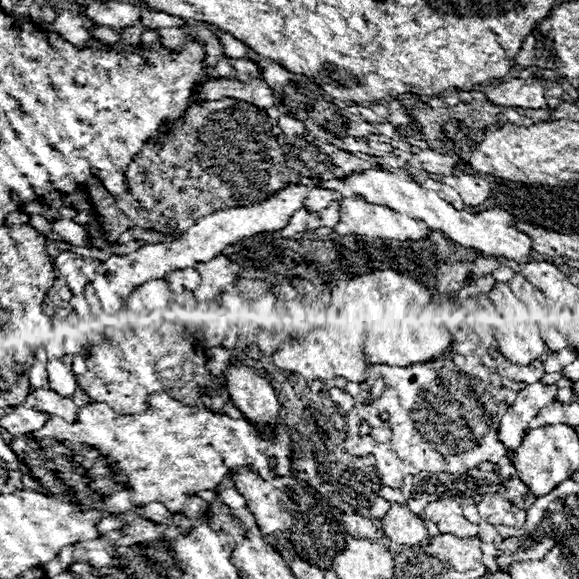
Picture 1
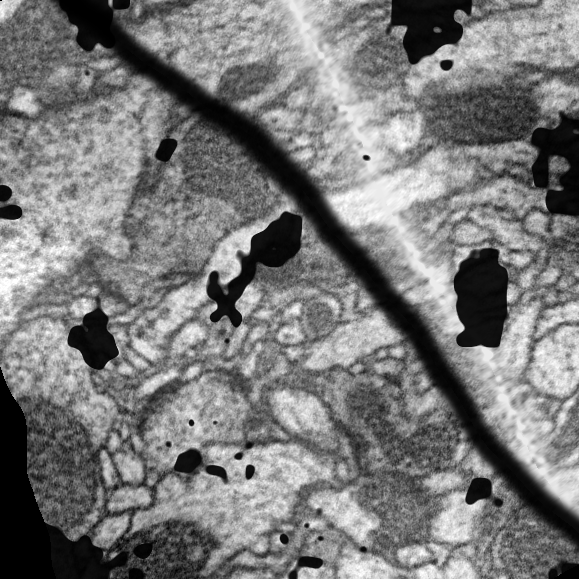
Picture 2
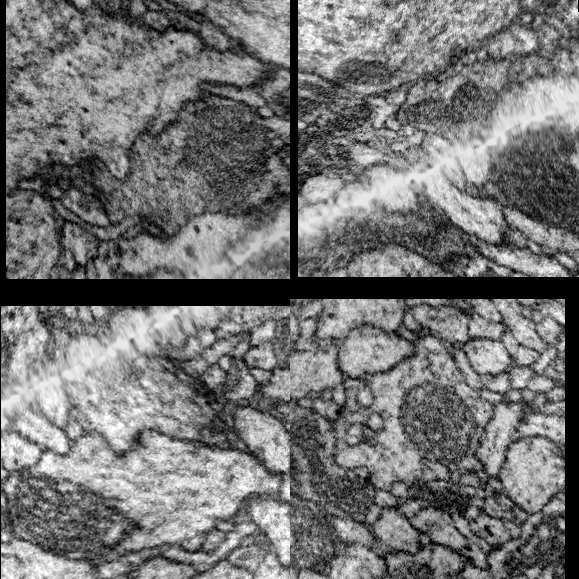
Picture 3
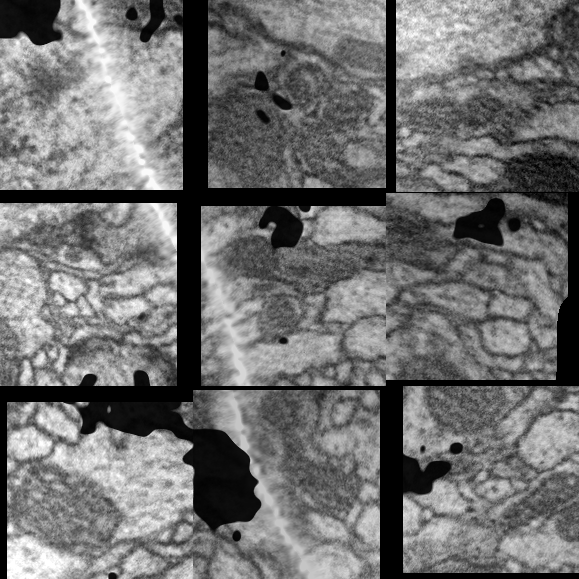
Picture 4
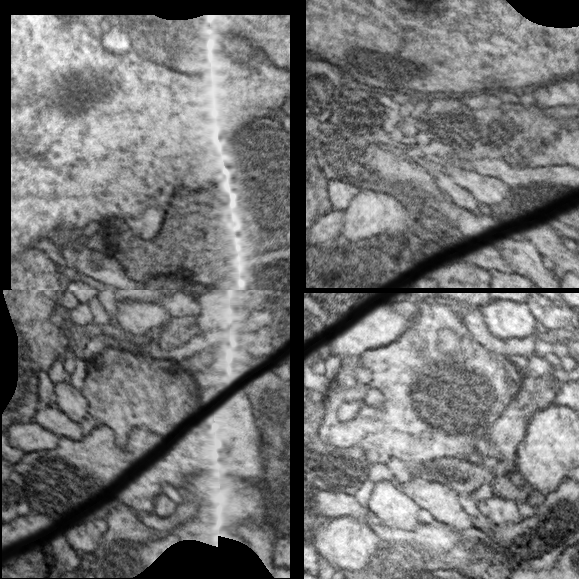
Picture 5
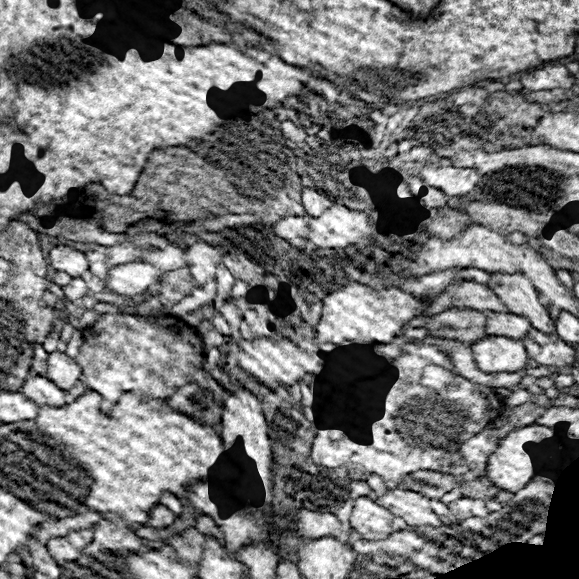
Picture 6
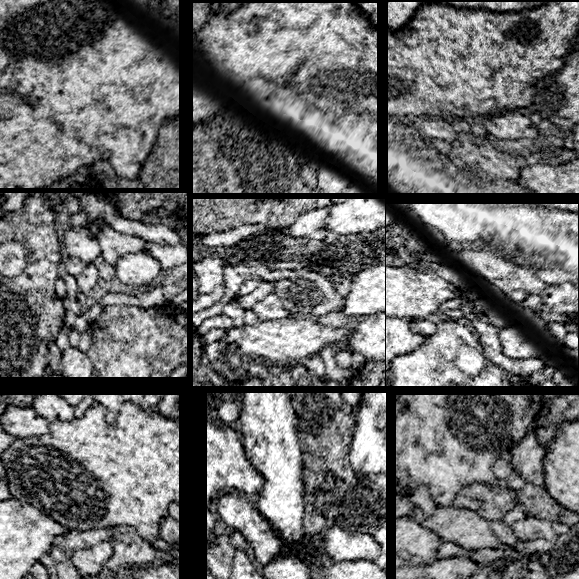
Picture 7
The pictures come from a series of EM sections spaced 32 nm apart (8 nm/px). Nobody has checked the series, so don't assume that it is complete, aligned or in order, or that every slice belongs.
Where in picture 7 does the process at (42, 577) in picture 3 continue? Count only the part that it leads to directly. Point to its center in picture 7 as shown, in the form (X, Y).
(0, 546)

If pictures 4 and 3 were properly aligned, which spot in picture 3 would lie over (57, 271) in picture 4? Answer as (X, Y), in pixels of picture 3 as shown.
(70, 221)

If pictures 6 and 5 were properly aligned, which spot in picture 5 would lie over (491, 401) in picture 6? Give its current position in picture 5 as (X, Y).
(509, 372)

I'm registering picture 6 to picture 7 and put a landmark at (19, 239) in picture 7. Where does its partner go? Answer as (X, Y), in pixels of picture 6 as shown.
(5, 255)

